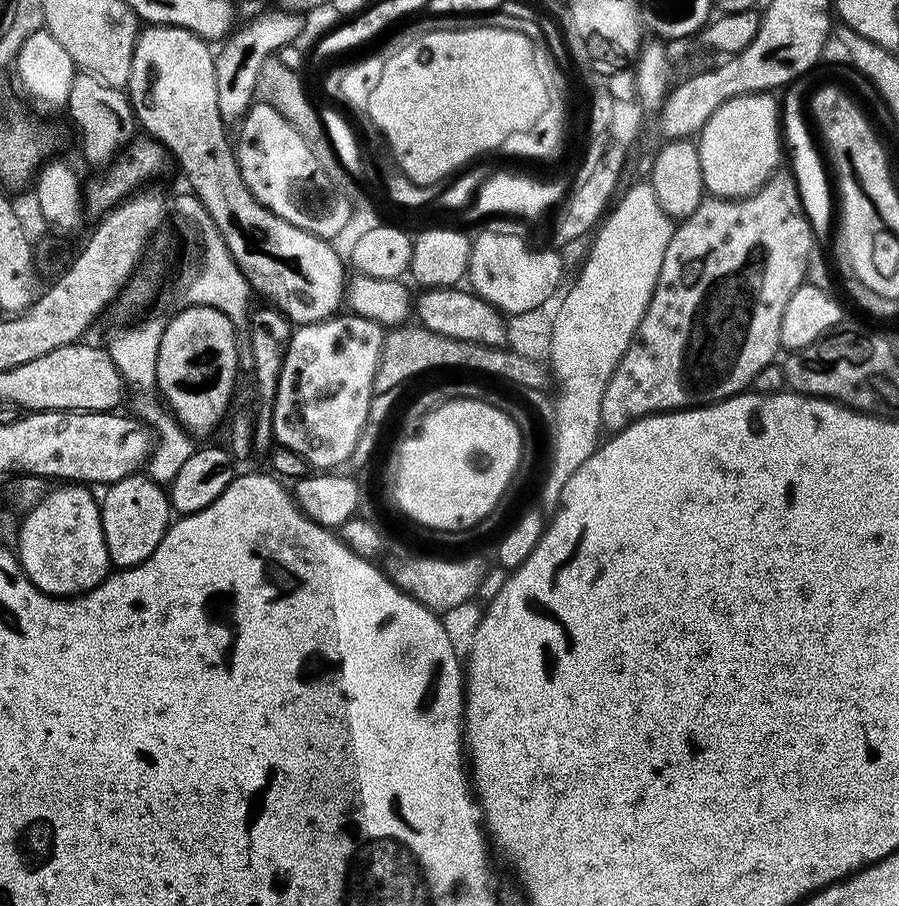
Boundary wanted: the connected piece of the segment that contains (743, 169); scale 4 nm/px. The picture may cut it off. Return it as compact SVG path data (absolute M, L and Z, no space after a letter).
M771 93L740 95L710 116L697 141L705 191L719 199L743 199L754 193L779 167L782 134L780 106Z

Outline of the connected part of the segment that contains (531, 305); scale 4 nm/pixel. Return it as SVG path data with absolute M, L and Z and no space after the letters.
M484 228L475 233L468 263L467 283L471 291L504 314L534 310L565 279L564 260L559 251L531 248L516 232Z

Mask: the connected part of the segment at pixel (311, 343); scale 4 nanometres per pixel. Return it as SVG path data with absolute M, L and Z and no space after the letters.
M338 314L320 323L299 325L287 341L273 407L274 440L298 454L316 470L334 470L345 465L357 446L372 397L386 335L382 325L353 314Z

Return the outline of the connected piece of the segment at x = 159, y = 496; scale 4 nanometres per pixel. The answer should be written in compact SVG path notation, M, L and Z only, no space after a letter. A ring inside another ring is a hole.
M133 474L107 485L103 492L104 500L102 496L99 506L109 561L117 569L133 568L146 562L146 558L158 550L158 542L162 542L174 516L167 491L147 474Z

